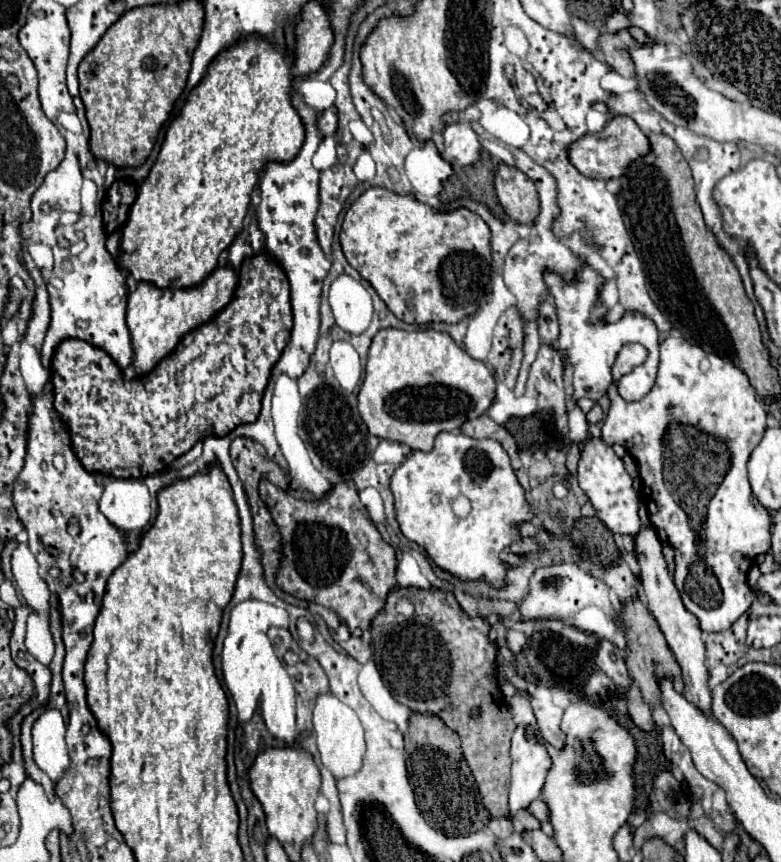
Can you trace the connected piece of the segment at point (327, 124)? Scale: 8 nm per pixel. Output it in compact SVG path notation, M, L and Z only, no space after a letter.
M335 107L324 111L318 120L318 129L321 134L331 136L336 133L338 127L337 110Z

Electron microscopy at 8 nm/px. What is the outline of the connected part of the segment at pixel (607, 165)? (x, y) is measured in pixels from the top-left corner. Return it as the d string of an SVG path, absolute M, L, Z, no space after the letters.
M614 116L604 130L594 134L584 134L576 142L568 146L568 160L576 170L588 178L596 180L610 180L620 178L628 164L636 160L640 154L648 152L648 138L646 134L636 126L636 122L628 116Z

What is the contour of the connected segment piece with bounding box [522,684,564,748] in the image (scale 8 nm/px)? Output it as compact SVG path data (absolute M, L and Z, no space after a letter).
M538 684L534 690L526 690L522 694L530 700L530 706L534 710L534 716L536 716L536 722L538 722L538 728L540 728L544 740L556 748L564 746L564 734L560 730L560 720L562 720L564 708L556 706L550 688Z

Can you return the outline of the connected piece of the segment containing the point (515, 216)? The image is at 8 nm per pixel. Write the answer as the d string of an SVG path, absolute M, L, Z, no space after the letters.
M504 162L498 164L494 174L494 188L510 220L522 224L532 224L536 220L540 202L534 182L524 172Z

